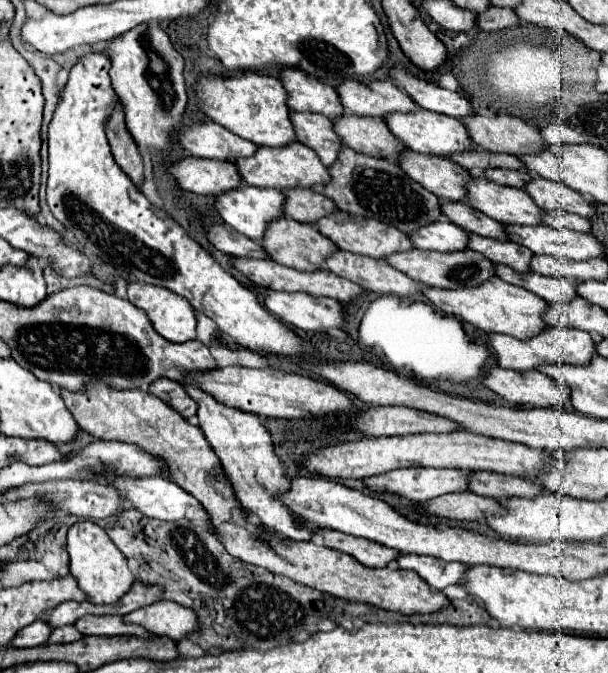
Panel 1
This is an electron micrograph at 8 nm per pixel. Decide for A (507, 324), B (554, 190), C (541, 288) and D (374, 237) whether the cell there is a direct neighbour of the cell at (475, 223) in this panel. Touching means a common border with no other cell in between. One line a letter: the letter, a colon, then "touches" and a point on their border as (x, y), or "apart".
A: apart
B: apart
C: apart
D: apart

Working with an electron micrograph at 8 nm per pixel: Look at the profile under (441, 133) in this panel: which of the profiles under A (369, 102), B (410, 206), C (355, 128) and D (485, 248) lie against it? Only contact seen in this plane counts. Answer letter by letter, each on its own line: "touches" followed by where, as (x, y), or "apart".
A: touches (401, 111)
B: apart
C: touches (391, 133)
D: apart

